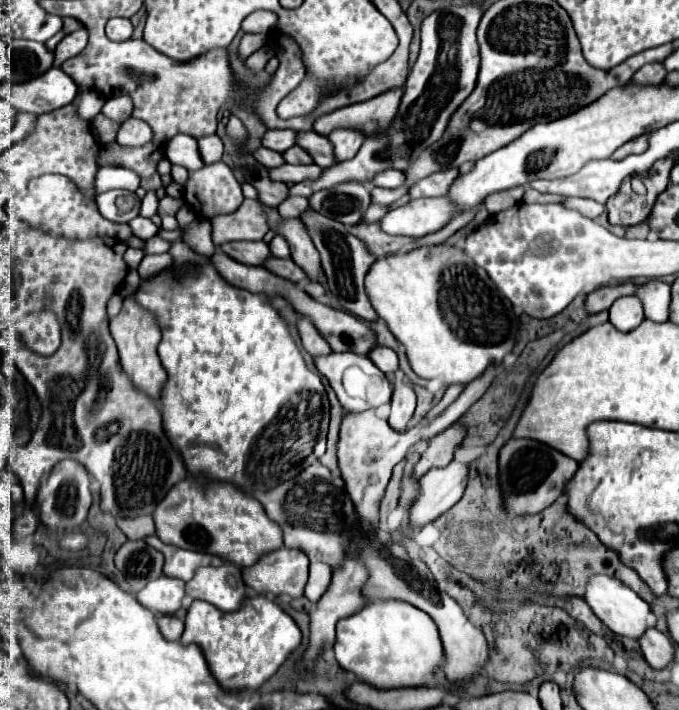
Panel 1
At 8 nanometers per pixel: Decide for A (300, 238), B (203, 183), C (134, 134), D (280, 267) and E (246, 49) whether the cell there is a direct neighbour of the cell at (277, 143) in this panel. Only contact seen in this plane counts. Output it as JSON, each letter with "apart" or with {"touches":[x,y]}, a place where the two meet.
{"A":"apart","B":"apart","C":"apart","D":"apart","E":"apart"}

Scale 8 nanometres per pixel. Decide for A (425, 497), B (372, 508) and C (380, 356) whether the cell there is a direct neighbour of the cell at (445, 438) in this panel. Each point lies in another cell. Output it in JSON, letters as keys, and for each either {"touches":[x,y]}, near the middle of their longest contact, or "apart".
{"A":{"touches":[433,468]},"B":{"touches":[442,431]},"C":"apart"}

